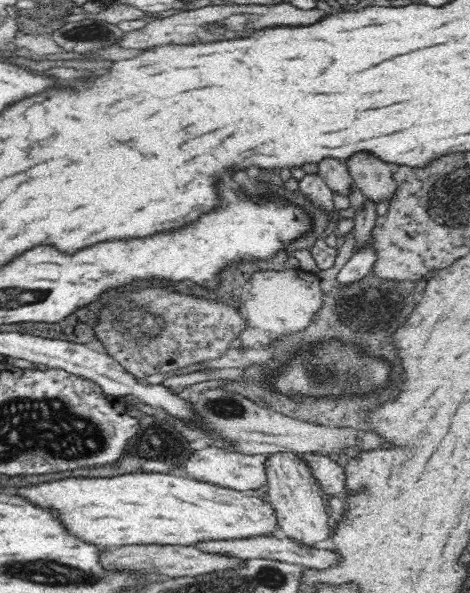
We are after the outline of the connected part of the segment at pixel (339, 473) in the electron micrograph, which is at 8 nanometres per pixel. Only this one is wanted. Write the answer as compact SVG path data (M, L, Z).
M312 453L301 454L301 456L314 469L314 475L318 483L320 483L326 497L330 495L347 497L343 493L343 469L341 469L341 465L338 462Z

